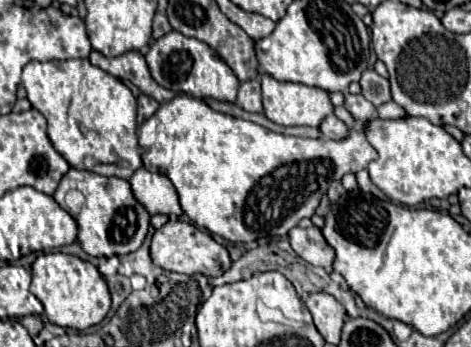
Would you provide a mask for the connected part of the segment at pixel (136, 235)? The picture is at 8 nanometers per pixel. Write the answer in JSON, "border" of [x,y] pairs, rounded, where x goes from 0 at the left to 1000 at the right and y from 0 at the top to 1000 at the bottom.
{"border":[[[149,487],[132,510],[132,522],[115,556],[119,585],[136,585],[136,562],[149,550],[144,539],[174,550],[183,568],[170,614],[161,620],[161,643],[166,643],[166,695],[187,735],[195,735],[195,741],[268,735],[268,729],[289,723],[301,706],[301,695],[314,671],[318,620],[285,573],[272,522],[251,516],[251,510],[217,510],[217,504],[204,504],[191,493]]]}

